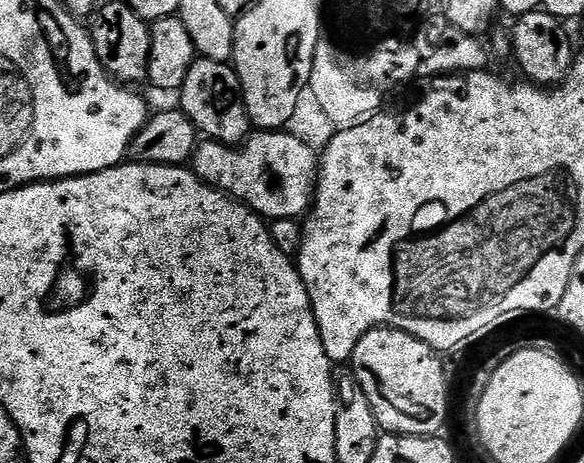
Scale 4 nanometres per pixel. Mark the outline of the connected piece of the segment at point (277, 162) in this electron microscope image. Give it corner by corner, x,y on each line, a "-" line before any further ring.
257,132
245,139
240,146
224,146
221,142
205,140
193,151
191,169
202,182
214,190
222,190
230,198
244,202
250,210
262,216
291,218
301,216
311,205
313,191
317,189
317,168
319,154
307,143
300,142
288,132

